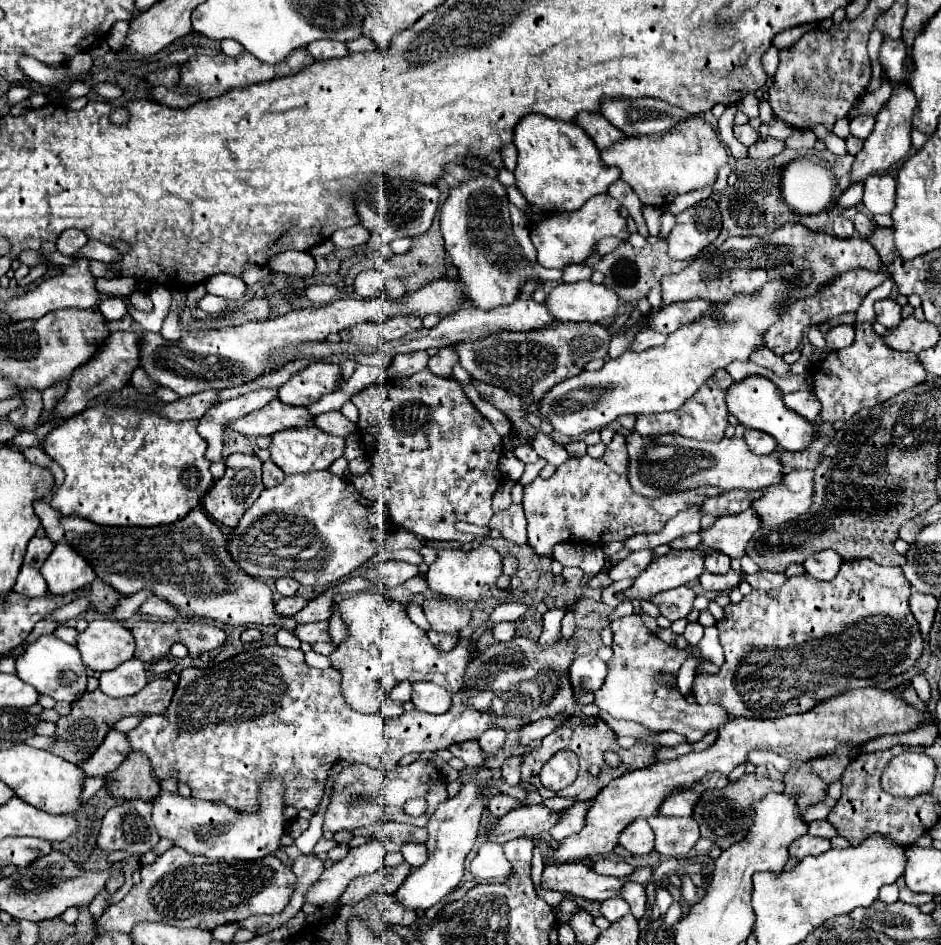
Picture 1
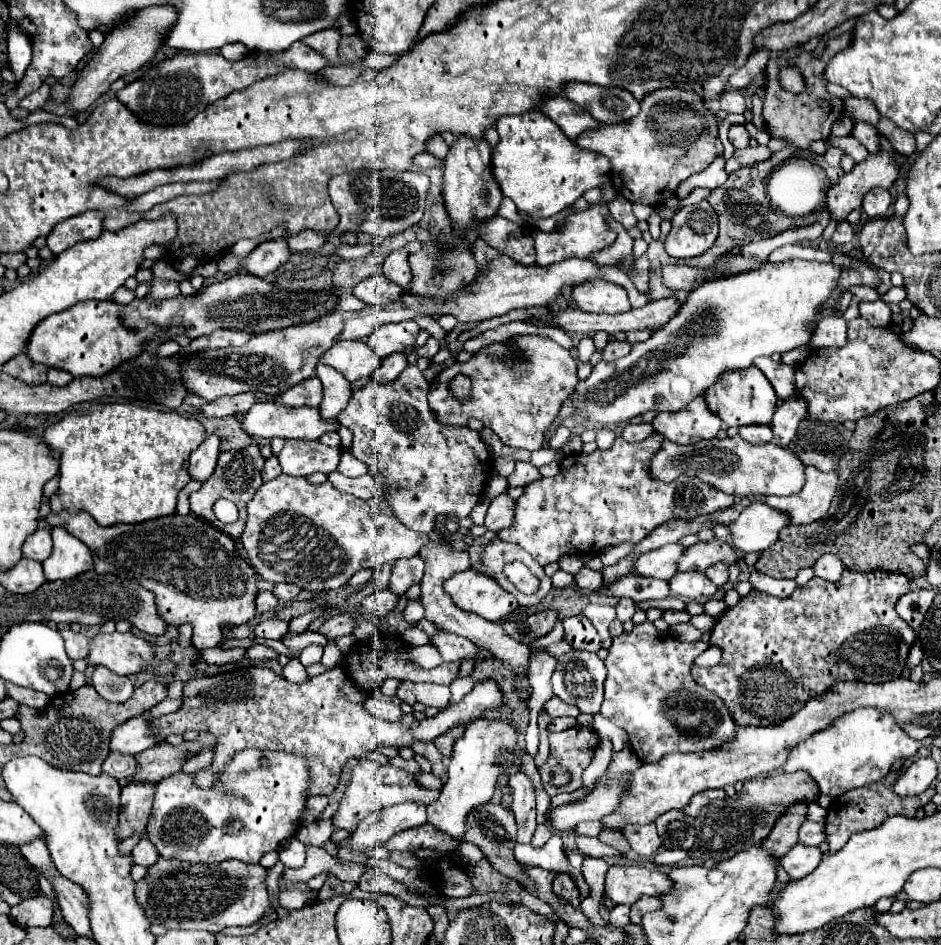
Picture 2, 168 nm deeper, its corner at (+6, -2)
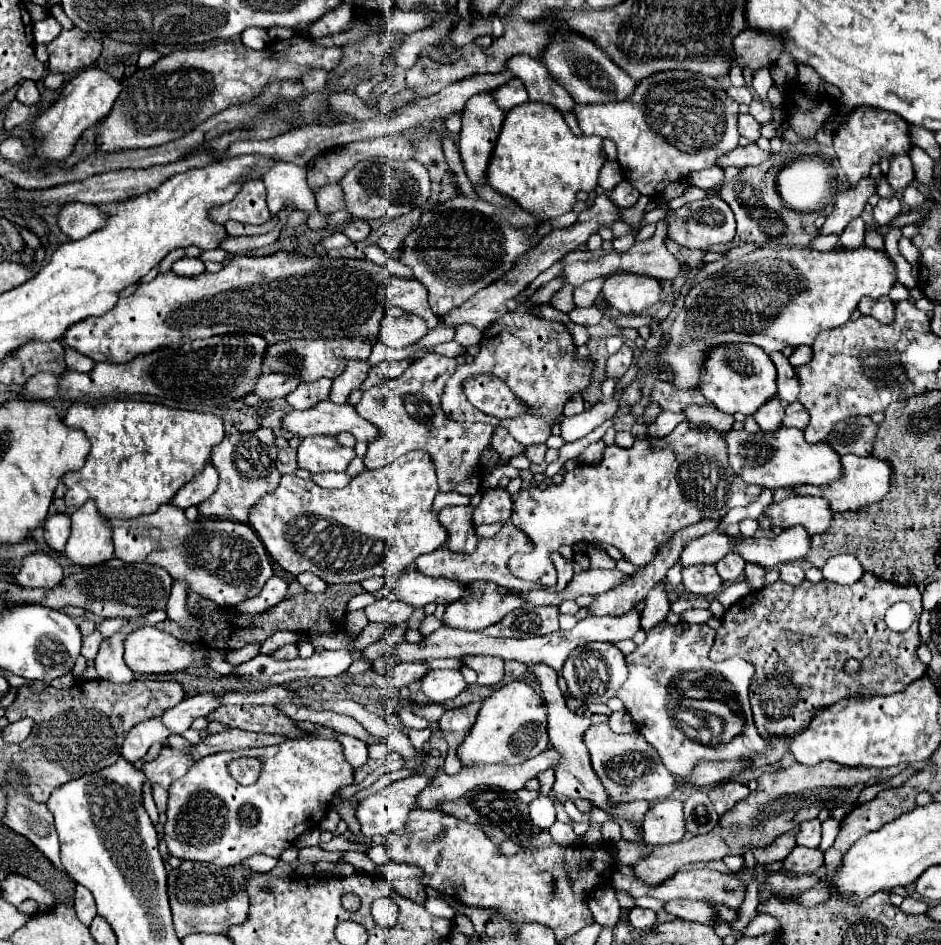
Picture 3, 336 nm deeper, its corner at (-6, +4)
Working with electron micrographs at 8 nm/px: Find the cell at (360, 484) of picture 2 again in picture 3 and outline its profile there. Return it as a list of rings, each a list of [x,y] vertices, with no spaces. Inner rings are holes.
[[[329,472],[329,474],[313,474],[311,478],[323,488],[345,488],[347,484],[351,484],[355,476],[351,476],[349,472]]]

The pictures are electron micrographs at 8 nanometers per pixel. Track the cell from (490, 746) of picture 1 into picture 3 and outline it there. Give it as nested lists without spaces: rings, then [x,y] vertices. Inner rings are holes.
[[[513,680],[483,700],[473,728],[457,748],[457,756],[463,766],[521,764],[547,748],[549,738],[545,730],[545,704],[539,692],[535,692],[527,682]]]

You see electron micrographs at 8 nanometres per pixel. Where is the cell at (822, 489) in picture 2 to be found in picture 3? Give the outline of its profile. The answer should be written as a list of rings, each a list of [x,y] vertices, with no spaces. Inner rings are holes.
[[[841,456],[841,466],[843,466],[843,476],[827,486],[799,486],[795,488],[797,494],[805,494],[805,496],[821,496],[829,502],[831,512],[845,512],[845,510],[857,510],[865,504],[873,504],[879,502],[881,498],[885,498],[885,494],[889,492],[889,476],[891,476],[891,468],[887,462],[877,460],[873,456]]]

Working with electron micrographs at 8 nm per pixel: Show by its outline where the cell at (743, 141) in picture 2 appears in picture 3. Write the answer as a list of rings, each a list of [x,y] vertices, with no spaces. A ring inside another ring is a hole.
[[[739,114],[739,134],[751,142],[757,142],[761,138],[759,122],[751,114]]]

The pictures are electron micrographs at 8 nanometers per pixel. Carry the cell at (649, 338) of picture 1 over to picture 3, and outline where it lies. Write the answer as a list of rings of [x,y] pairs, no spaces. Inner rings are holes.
[[[623,344],[621,350],[619,350],[617,354],[613,354],[613,356],[607,360],[607,368],[605,368],[607,376],[611,376],[611,378],[623,376],[623,374],[627,372],[631,360],[633,360],[633,348],[627,346],[627,344]]]

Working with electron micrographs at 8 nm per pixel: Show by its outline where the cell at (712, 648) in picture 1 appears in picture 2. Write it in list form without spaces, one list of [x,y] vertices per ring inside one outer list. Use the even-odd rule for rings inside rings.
[[[649,620],[639,626],[633,626],[629,634],[613,638],[613,646],[609,650],[609,656],[605,658],[609,674],[605,680],[605,700],[601,706],[601,714],[627,732],[631,750],[639,756],[641,762],[659,762],[659,758],[669,752],[713,750],[735,736],[735,722],[731,716],[727,716],[723,700],[715,692],[701,688],[691,676],[691,666],[695,658],[705,652],[707,646],[709,644],[701,640],[681,642],[669,632],[659,632]],[[673,696],[697,696],[707,706],[713,704],[715,710],[721,714],[721,722],[707,724],[707,730],[701,734],[677,728],[663,714],[663,704]]]

